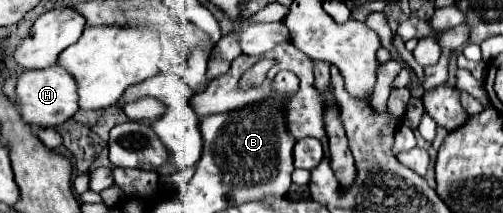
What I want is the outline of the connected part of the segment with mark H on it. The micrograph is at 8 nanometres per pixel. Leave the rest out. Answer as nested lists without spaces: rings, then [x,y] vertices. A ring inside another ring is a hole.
[[[53,64],[43,70],[25,70],[17,80],[17,106],[21,118],[37,126],[57,126],[63,120],[69,120],[77,110],[77,80],[59,64]]]

